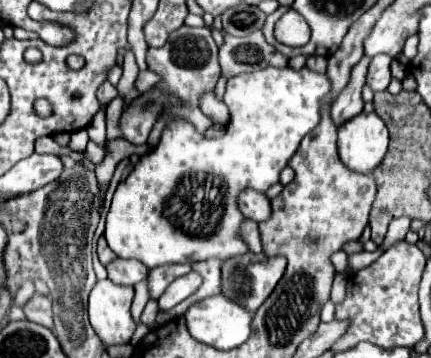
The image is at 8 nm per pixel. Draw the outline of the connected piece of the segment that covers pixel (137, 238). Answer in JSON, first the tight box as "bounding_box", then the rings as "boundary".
{"bounding_box":[106,68,330,268],"boundary":[[[264,68],[264,70],[258,70],[258,72],[250,72],[250,74],[240,74],[236,78],[230,78],[226,84],[226,91],[223,97],[223,101],[228,110],[230,110],[230,124],[226,128],[226,134],[222,138],[216,138],[216,140],[208,140],[204,138],[202,134],[196,132],[196,128],[184,120],[184,118],[172,118],[164,132],[162,132],[162,138],[158,142],[158,146],[140,156],[140,160],[136,162],[134,170],[128,174],[128,178],[124,182],[118,184],[116,192],[114,192],[114,198],[112,198],[112,206],[110,206],[110,212],[106,216],[106,242],[108,246],[112,248],[112,252],[120,258],[136,258],[140,262],[144,262],[148,268],[156,268],[156,266],[166,266],[166,264],[176,264],[176,262],[200,262],[200,260],[208,260],[212,256],[224,260],[224,258],[230,258],[230,256],[236,256],[236,254],[242,254],[242,252],[248,252],[248,248],[244,246],[244,242],[238,238],[238,226],[240,222],[244,220],[244,216],[240,214],[238,206],[236,206],[236,196],[240,190],[244,188],[254,188],[258,192],[266,192],[266,188],[270,188],[272,184],[278,182],[278,176],[282,172],[282,168],[286,168],[288,160],[296,154],[298,146],[300,146],[300,140],[320,122],[320,100],[318,98],[324,98],[324,94],[328,94],[330,90],[330,82],[326,78],[326,74],[316,74],[308,68],[302,68],[302,70],[292,70],[292,68]]]}

